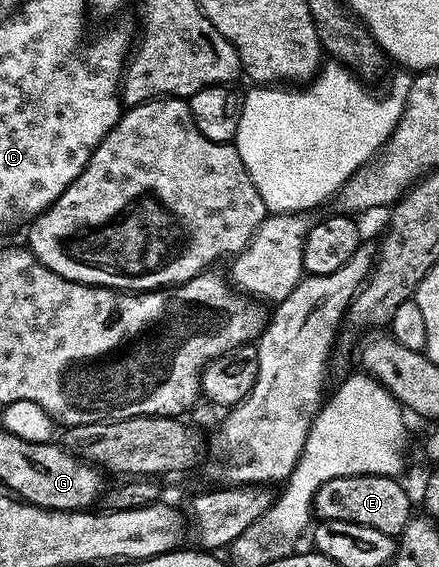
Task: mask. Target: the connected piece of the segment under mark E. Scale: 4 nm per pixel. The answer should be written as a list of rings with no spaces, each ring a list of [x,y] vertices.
[[[346,476],[333,478],[321,486],[315,499],[314,515],[320,521],[353,522],[357,526],[369,526],[369,530],[381,530],[381,534],[402,537],[413,518],[411,496],[399,485],[394,476]]]

